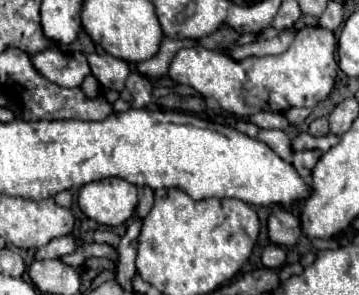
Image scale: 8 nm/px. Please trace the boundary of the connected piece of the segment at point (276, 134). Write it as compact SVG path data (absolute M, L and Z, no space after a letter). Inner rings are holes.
M259 130L257 138L261 142L265 142L277 156L281 156L283 160L289 162L291 154L293 154L293 148L291 148L289 136L283 130Z

